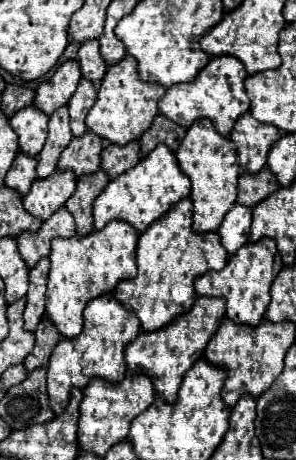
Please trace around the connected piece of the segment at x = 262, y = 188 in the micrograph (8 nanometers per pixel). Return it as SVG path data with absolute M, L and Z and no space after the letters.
M262 169L256 175L246 173L246 175L240 175L240 179L238 179L236 203L246 205L246 207L254 207L278 189L280 189L280 185L278 185L274 173L270 173L270 169Z

